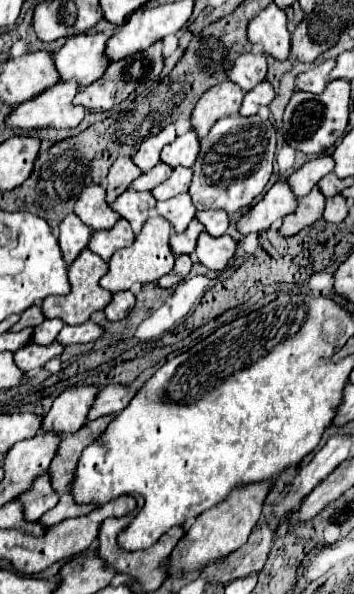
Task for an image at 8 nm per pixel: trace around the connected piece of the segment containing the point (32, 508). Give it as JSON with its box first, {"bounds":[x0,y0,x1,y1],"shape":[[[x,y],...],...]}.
{"bounds":[17,474,59,522],"shape":[[[43,474],[41,478],[37,478],[33,490],[29,490],[29,494],[21,494],[17,502],[25,502],[25,516],[29,518],[29,522],[37,522],[59,502],[57,492],[51,488],[51,476]]]}

